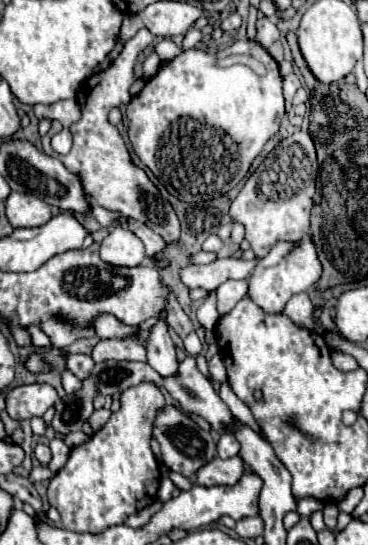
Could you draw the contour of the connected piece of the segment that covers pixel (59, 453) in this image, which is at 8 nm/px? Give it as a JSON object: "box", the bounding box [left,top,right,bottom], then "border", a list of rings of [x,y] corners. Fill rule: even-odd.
{"box":[49,437,69,473],"border":[[[55,437],[51,443],[49,443],[49,447],[51,447],[51,455],[53,455],[53,459],[49,461],[49,469],[53,471],[53,473],[57,473],[59,469],[63,469],[63,465],[67,463],[67,457],[69,457],[69,447],[63,443],[63,439],[61,437]]]}

